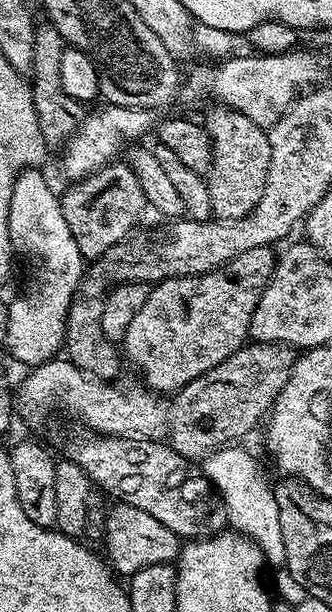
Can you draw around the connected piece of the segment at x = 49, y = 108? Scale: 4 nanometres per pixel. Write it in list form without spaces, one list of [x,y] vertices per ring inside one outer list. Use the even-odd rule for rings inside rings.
[[[43,22],[36,27],[33,38],[33,66],[29,73],[29,83],[33,94],[33,106],[37,110],[37,126],[41,126],[41,138],[45,138],[48,149],[62,149],[71,139],[71,135],[79,129],[85,115],[82,103],[69,94],[65,94],[65,86],[61,86],[61,54],[65,42],[59,31],[50,22]]]

